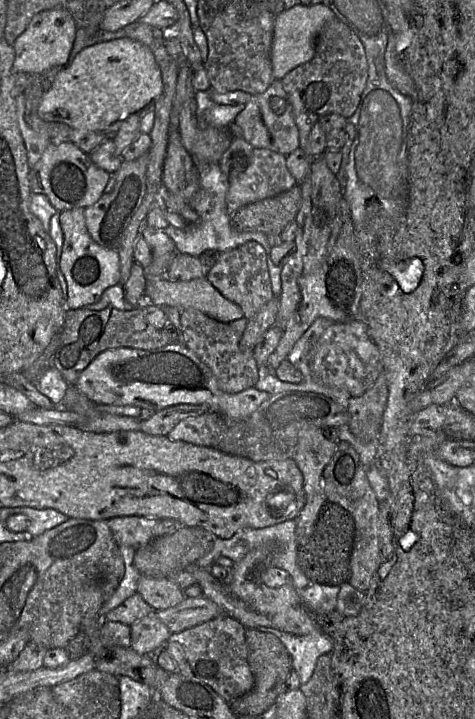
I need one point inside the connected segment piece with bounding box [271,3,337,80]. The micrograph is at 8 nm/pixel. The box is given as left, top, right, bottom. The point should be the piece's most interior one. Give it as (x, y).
(295, 32)

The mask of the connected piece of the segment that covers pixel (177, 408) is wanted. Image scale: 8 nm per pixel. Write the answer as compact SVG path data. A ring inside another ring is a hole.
M176 404L156 411L149 419L141 421L140 431L152 436L167 436L181 420L206 412L201 405Z

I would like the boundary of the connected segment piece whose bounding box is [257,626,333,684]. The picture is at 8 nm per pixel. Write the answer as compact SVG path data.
M259 626L257 629L275 635L285 645L291 654L293 670L298 673L301 684L310 680L319 656L331 655L333 651L333 642L320 631L294 635L271 627Z

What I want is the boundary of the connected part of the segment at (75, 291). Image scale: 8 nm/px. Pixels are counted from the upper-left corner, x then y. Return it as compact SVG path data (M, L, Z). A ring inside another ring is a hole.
M72 208L60 211L59 224L63 232L60 269L67 282L68 309L84 308L99 300L102 293L120 281L118 251L97 244L90 236L85 222L85 209Z

